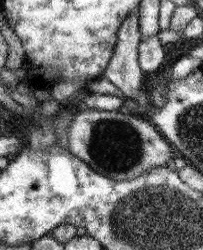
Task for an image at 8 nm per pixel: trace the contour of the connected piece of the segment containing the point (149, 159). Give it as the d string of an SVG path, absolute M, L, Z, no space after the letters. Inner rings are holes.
M83 108L71 120L68 150L82 159L93 171L115 181L133 179L154 167L163 167L177 155L175 149L146 117L125 115L120 111L97 111Z

